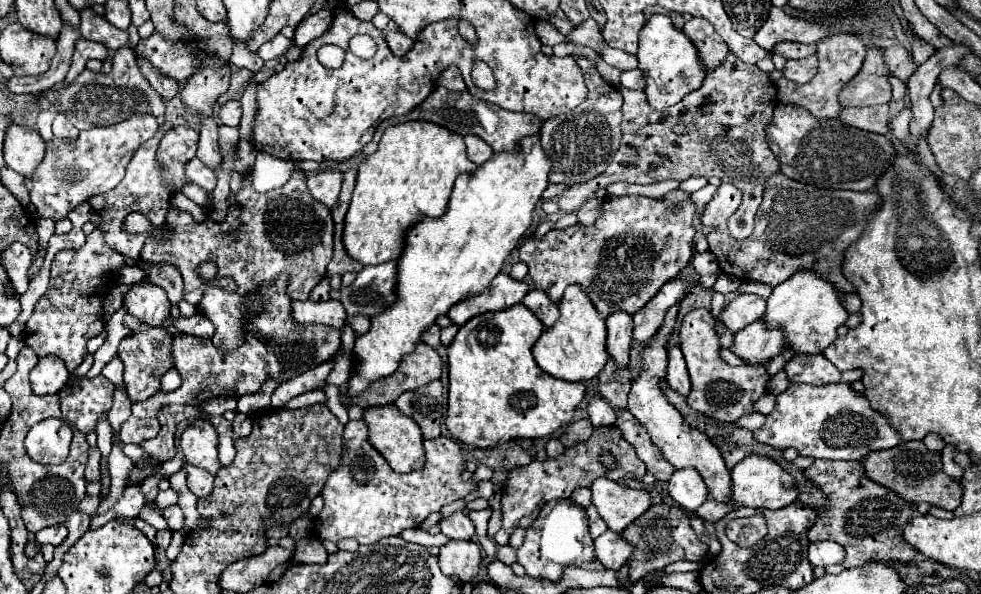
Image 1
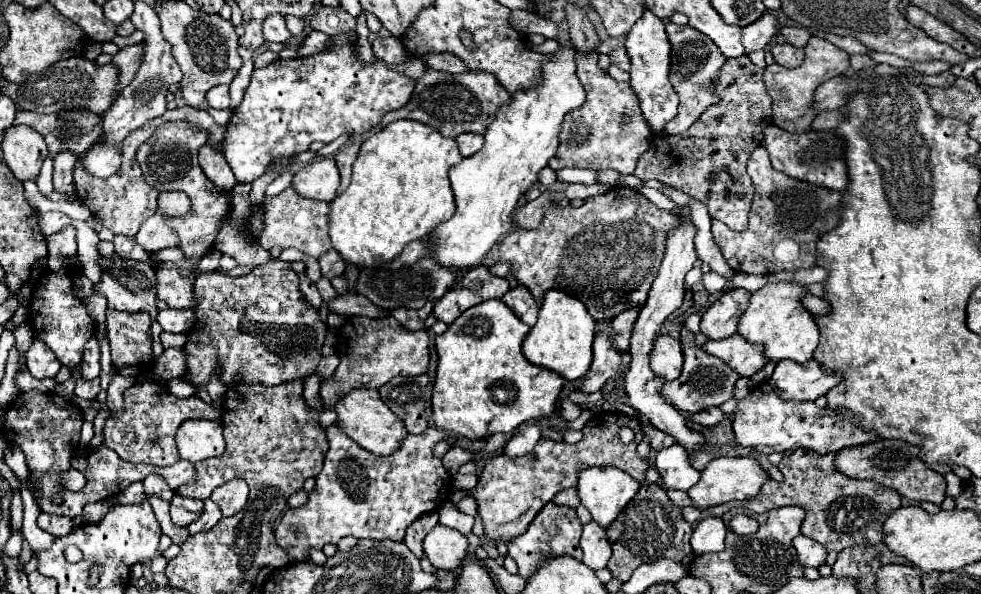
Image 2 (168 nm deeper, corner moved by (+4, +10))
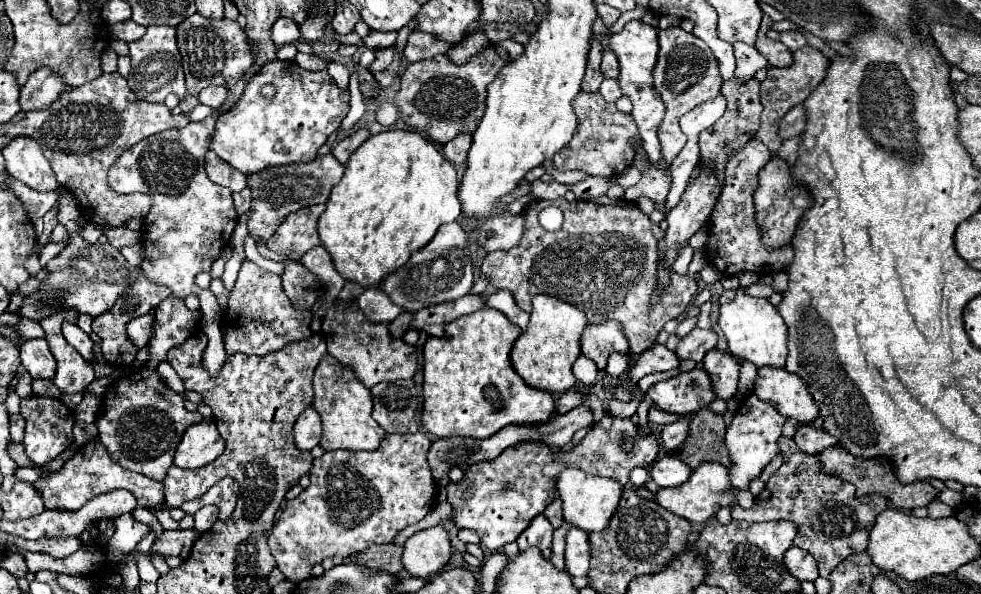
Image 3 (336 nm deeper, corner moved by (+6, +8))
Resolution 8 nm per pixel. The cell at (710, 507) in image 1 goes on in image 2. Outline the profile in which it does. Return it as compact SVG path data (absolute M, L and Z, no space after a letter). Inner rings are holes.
M799 448L791 456L785 456L779 462L779 470L785 476L785 482L767 480L757 498L746 501L730 501L714 506L707 511L711 516L721 517L732 508L749 508L757 514L781 508L781 506L801 506L805 510L803 536L809 536L821 542L827 548L827 564L833 566L839 552L849 546L875 546L883 542L883 524L893 510L901 508L901 496L895 490L889 490L871 480L853 480L841 474L835 464L833 454L817 454L815 450Z

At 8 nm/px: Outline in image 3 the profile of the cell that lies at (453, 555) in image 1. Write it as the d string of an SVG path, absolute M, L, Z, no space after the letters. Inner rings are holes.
M433 526L421 532L415 532L403 544L401 562L411 576L427 578L429 574L439 572L451 556L451 542L447 532L441 526Z

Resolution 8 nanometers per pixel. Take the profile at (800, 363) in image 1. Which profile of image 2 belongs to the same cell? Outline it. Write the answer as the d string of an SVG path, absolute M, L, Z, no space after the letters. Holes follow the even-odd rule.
M809 360L803 364L797 362L779 362L769 384L777 386L783 398L789 400L817 400L827 394L833 386L841 382L841 374L827 374L817 360Z

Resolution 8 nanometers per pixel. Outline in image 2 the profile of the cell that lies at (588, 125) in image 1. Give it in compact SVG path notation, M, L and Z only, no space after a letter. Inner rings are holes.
M597 52L577 54L577 78L581 80L587 100L581 108L565 114L559 134L557 154L549 160L553 170L561 168L591 168L603 170L611 168L621 174L633 174L639 156L649 148L649 126L647 125L639 106L637 96L633 94L629 82L617 82L609 74L605 74L597 64ZM629 114L629 130L621 128L621 118Z

